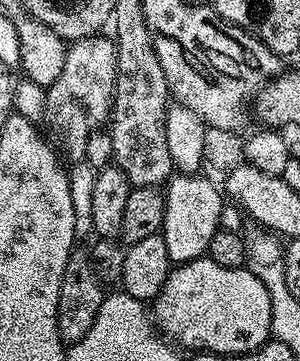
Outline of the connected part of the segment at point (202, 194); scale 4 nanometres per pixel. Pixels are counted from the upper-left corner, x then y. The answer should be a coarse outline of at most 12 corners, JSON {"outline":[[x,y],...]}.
{"outline":[[176,173],[162,234],[173,264],[202,259],[221,230],[222,191]]}

